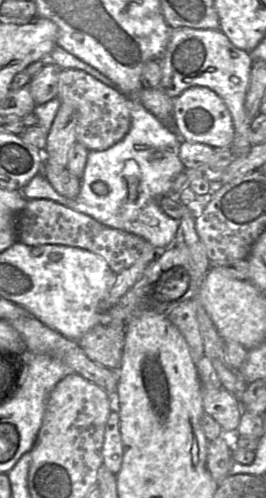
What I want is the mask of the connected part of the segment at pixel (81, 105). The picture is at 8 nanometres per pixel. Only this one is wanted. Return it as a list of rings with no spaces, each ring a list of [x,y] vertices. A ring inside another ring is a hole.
[[[60,70],[57,98],[75,109],[76,142],[81,143],[88,151],[106,150],[121,141],[130,130],[130,100],[121,91],[107,86],[82,70]]]

